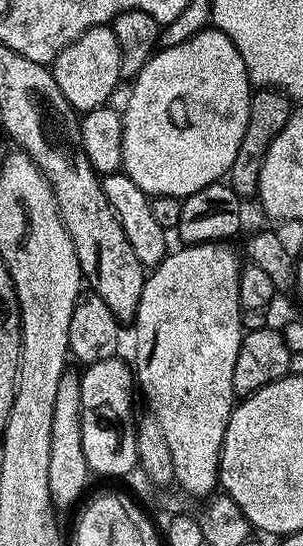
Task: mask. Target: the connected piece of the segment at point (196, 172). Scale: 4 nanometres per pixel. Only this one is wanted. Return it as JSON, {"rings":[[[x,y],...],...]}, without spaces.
{"rings":[[[208,26],[181,46],[159,48],[147,59],[143,69],[133,77],[135,85],[127,96],[127,109],[122,109],[123,151],[122,173],[130,178],[148,196],[177,196],[186,198],[205,190],[205,186],[220,183],[230,173],[233,158],[245,126],[249,126],[249,110],[253,85],[237,54],[237,46],[224,32]]]}

